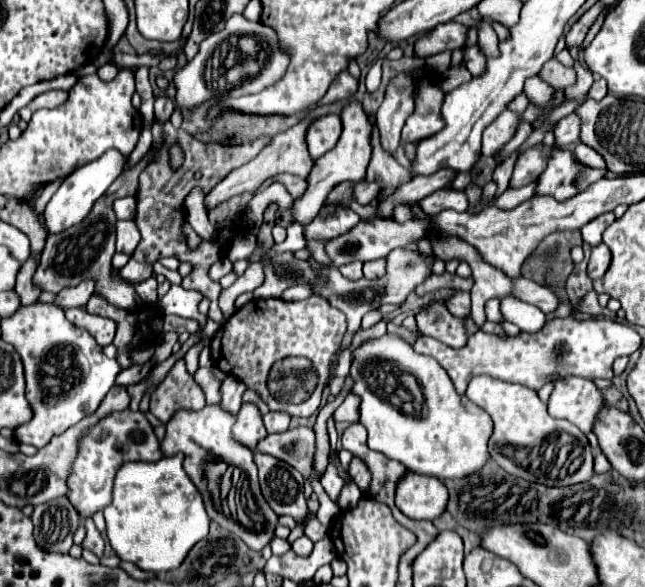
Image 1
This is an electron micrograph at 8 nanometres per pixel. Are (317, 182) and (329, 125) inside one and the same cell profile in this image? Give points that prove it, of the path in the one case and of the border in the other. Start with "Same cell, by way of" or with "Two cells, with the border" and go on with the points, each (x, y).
Two cells, with the border (314, 161), (324, 156), (324, 154), (327, 154), (338, 143), (338, 140), (340, 139), (340, 136), (343, 132), (341, 116)

